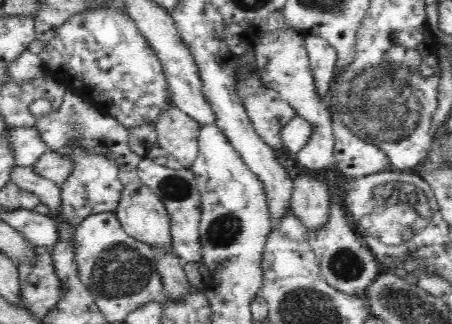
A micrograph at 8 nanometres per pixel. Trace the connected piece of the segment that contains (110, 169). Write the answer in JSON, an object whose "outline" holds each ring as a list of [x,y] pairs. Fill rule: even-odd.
{"outline":[[[77,145],[58,149],[60,154],[72,158],[72,173],[60,185],[60,219],[77,226],[83,219],[95,213],[114,212],[122,197],[123,185],[118,180],[119,167],[110,157],[90,153]]]}

